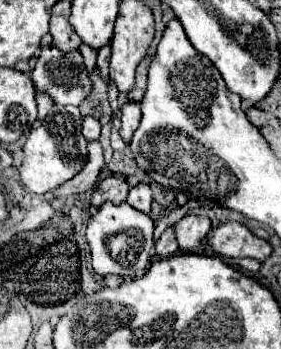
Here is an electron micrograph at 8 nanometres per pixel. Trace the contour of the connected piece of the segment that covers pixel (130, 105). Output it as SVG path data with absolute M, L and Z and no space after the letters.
M127 102L121 108L121 136L125 142L131 140L133 132L137 130L139 122L141 122L141 104L139 102Z

